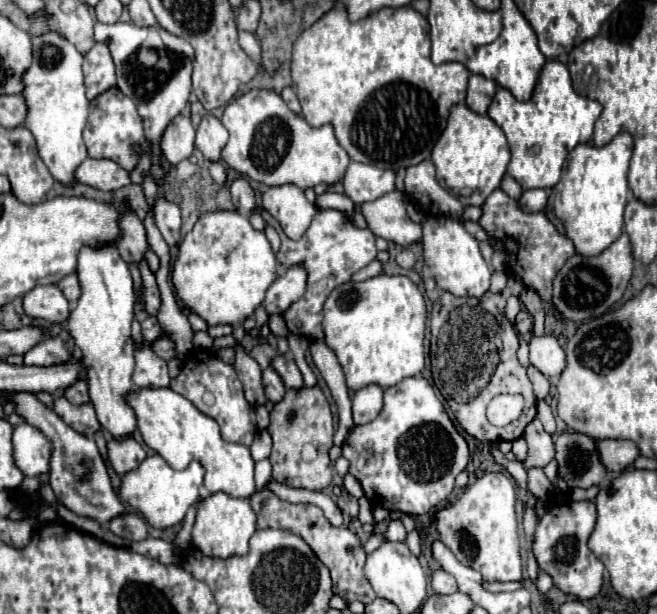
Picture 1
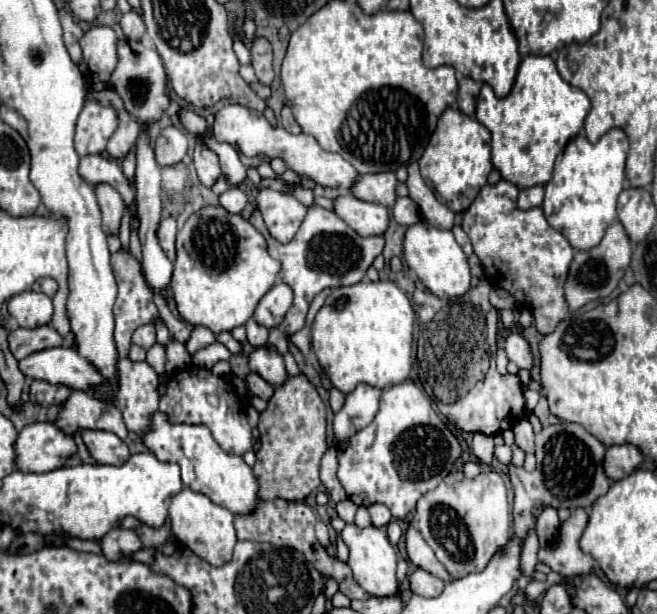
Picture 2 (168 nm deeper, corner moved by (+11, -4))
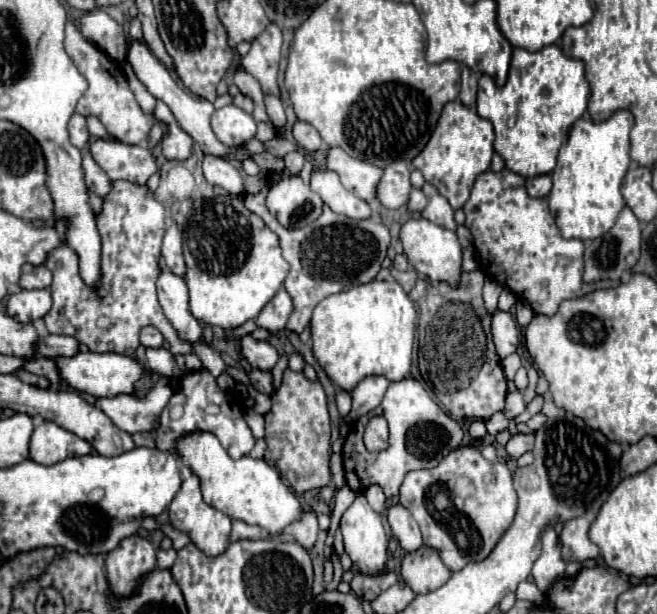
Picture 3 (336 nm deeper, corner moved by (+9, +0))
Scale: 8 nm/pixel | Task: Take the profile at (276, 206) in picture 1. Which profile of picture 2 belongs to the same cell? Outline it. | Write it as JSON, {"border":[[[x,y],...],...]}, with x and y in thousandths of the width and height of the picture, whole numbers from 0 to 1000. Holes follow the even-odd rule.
{"border":[[[397,309],[391,316],[388,329],[400,349],[400,358],[409,371],[412,384],[422,388],[425,394],[440,394],[449,384],[449,378],[455,375],[464,349],[467,349],[467,336],[443,316]]]}

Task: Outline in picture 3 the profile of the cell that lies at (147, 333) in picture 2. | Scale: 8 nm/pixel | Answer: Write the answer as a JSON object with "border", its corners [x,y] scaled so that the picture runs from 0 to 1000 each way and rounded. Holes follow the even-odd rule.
{"border":[[[221,531],[215,537],[215,560],[230,564],[230,567],[242,567],[248,560],[248,547],[236,531]]]}

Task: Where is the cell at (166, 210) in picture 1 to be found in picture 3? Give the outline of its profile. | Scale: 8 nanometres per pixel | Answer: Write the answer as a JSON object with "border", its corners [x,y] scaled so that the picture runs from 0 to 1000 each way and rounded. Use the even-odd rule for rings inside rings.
{"border":[[[260,365],[251,375],[245,417],[248,417],[251,433],[260,443],[266,443],[272,450],[282,450],[282,427],[279,427],[279,410],[275,410],[275,378],[272,378],[272,371],[266,365]]]}

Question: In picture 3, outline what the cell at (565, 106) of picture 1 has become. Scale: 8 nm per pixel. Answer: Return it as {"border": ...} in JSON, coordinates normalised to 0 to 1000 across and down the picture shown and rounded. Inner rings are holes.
{"border":[[[845,72],[820,85],[784,78],[778,117],[766,143],[753,140],[741,121],[732,124],[726,186],[750,202],[750,238],[769,261],[769,270],[796,290],[814,290],[842,280],[851,238],[866,221],[872,199],[890,186],[896,160],[900,140],[890,130],[884,98],[860,91]]]}

